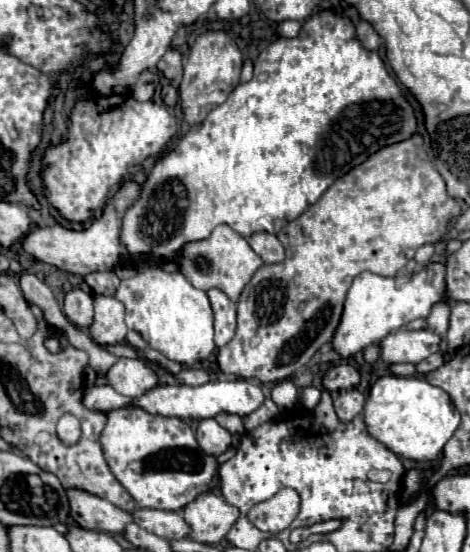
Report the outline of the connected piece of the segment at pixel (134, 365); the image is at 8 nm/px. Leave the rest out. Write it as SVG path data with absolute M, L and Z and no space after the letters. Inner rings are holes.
M121 357L107 371L107 379L109 385L125 397L141 397L159 385L159 375L147 361L127 357Z

